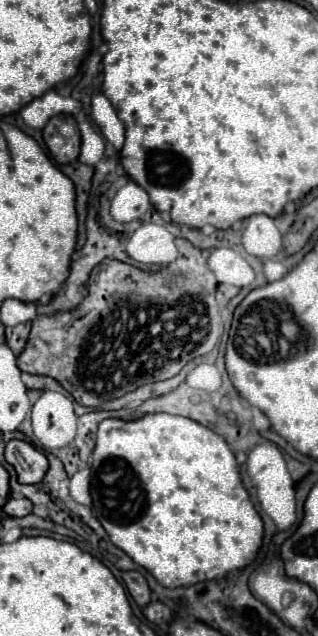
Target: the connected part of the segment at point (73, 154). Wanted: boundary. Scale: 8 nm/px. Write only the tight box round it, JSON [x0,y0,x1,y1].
[44,115,80,163]

